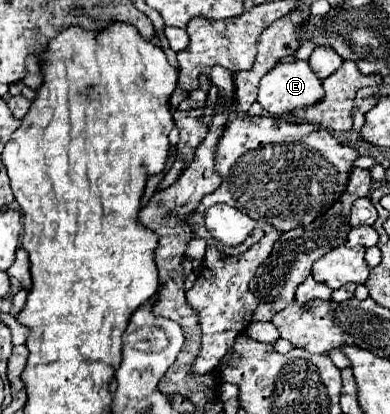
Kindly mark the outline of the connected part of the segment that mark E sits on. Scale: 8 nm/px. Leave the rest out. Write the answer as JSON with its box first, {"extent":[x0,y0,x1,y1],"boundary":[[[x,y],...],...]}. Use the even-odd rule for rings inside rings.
{"extent":[258,61,324,117],"boundary":[[[294,61],[294,63],[278,63],[270,73],[266,73],[260,81],[258,89],[258,103],[264,107],[266,115],[280,117],[284,113],[292,113],[294,109],[306,109],[314,103],[324,99],[322,81],[312,73],[308,61]]]}

